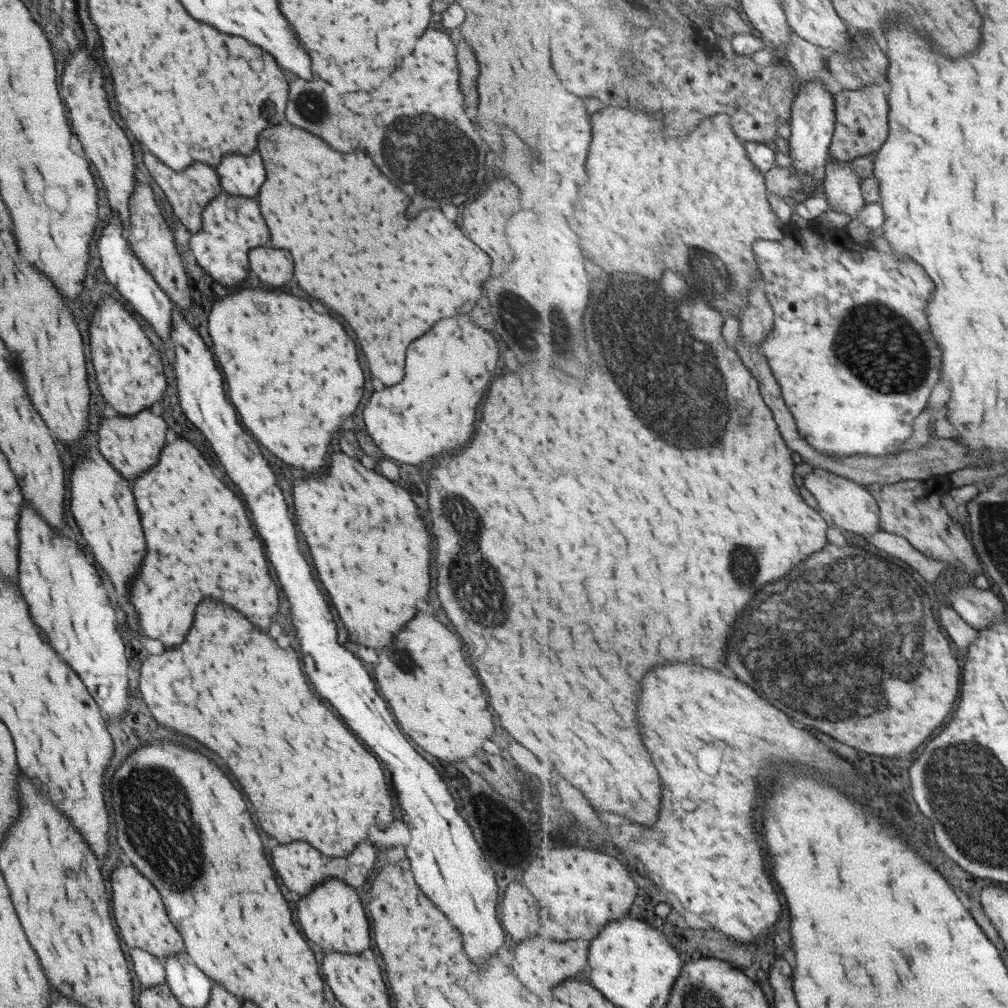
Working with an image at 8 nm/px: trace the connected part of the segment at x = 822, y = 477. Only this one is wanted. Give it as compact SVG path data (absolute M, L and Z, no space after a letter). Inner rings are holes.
M818 469L803 476L800 484L806 486L813 493L821 510L828 514L833 522L842 529L864 537L881 532L879 503L872 493L859 483Z

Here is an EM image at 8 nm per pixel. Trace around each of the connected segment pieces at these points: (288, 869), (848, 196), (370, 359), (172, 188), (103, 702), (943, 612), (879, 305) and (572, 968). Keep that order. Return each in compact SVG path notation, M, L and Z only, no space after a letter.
M293 842L271 850L273 870L281 878L283 886L297 896L309 894L314 886L321 884L326 878L336 878L358 890L365 882L365 878L371 874L373 862L375 862L375 852L369 844L363 844L363 842L354 846L351 854L347 856L323 856L305 842Z
M834 159L833 163L826 166L824 188L835 212L855 217L864 210L866 204L861 192L861 182L847 160Z
M277 124L277 126L265 128L257 136L257 152L261 154L261 160L263 160L263 166L265 166L265 182L259 186L257 198L259 198L261 216L263 216L265 224L269 226L269 238L271 238L269 244L273 248L289 250L289 254L293 258L293 276L295 276L297 284L307 294L315 296L317 300L327 304L331 310L335 310L339 316L343 316L343 320L355 332L357 344L359 344L359 348L361 348L361 352L365 356L369 372L377 380L381 380L381 384L385 384L385 386L397 384L401 380L401 376L403 376L403 352L405 352L407 344L413 338L427 332L435 320L449 318L449 316L455 316L459 312L467 312L467 310L473 308L475 300L481 296L481 284L489 274L489 256L485 256L485 252L481 252L471 240L467 240L463 236L463 232L453 222L449 222L439 210L419 210L419 214L409 216L407 214L409 198L399 188L389 184L389 180L375 168L375 164L361 150L341 154L341 152L331 150L323 140L319 140L313 134L307 134L301 128L295 128L291 124L285 124L285 126Z
M143 152L142 161L153 182L161 188L161 192L165 195L173 214L177 216L179 222L190 233L197 232L201 226L201 209L221 191L216 172L213 172L213 168L209 168L205 164L199 164L199 162L193 162L193 164L188 164L182 171L177 172L165 166L165 164L161 164L159 160L155 160L147 152Z
M27 502L21 504L17 527L17 587L31 620L47 636L47 644L57 656L85 684L102 718L115 720L127 708L127 658L115 629L115 612L97 570L74 541L52 530Z
M943 602L938 609L942 626L946 628L950 638L957 644L963 654L968 653L971 643L978 637L975 627L971 626L955 609Z
M789 223L789 225L785 227L785 238L783 240L774 241L759 239L759 242L756 242L755 254L758 260L759 271L763 277L763 289L771 301L776 316L772 333L762 344L762 351L767 358L767 362L773 372L776 382L781 388L782 398L785 400L785 404L791 408L790 412L793 412L793 416L797 418L797 424L799 424L799 432L801 432L801 436L803 436L809 444L813 444L813 446L817 448L817 451L827 454L829 457L848 457L853 456L854 454L873 454L873 456L879 456L879 454L888 455L891 453L899 454L899 452L902 452L901 446L907 442L907 438L911 438L911 434L913 434L913 430L915 430L915 420L917 420L917 416L927 408L929 398L931 398L931 392L933 392L933 386L939 382L939 376L942 376L942 356L944 352L941 350L940 344L937 342L936 336L933 334L932 325L929 320L927 320L927 306L931 306L929 302L931 302L931 298L934 297L936 284L928 275L928 272L917 261L914 261L913 259L900 259L901 256L897 256L885 240L880 240L880 245L876 246L873 242L857 244L857 242L839 240L839 238L835 238L835 236L839 236L837 230L835 230L835 234L833 234L833 232L829 234L829 232L825 232L825 230L819 230L818 227L811 229L808 227L800 227L798 224Z
M529 938L519 942L513 948L513 958L511 958L511 968L517 976L517 980L521 982L523 988L527 988L531 994L543 994L543 992L553 992L553 988L557 984L561 984L563 980L581 974L589 960L587 960L587 952L589 952L589 942L587 940L571 940L571 942L555 942L553 938Z

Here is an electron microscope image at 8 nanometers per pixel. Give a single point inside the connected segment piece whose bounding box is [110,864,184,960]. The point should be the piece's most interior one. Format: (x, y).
(141, 919)

